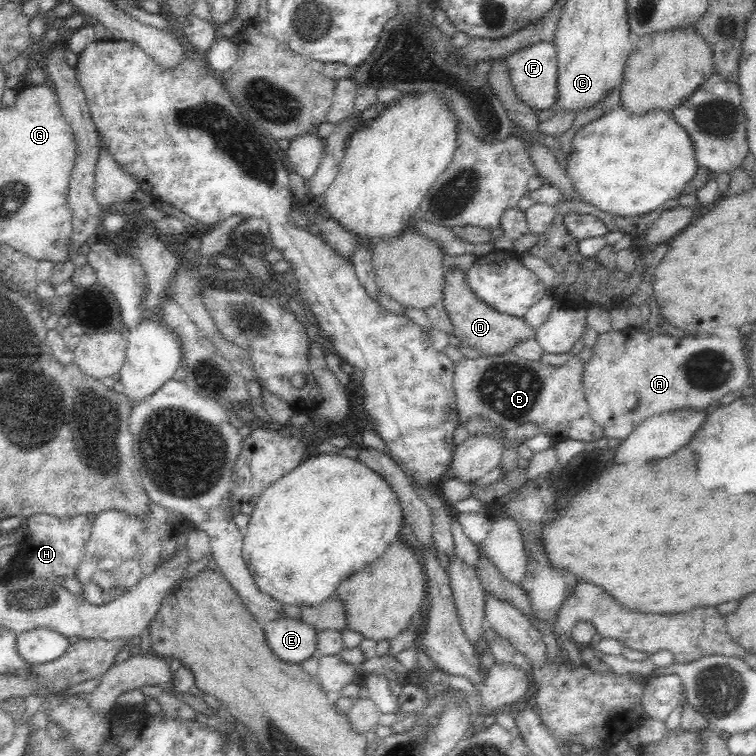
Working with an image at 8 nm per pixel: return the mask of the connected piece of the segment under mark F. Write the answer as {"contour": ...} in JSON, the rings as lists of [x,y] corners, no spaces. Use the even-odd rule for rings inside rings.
{"contour":[[[536,42],[504,57],[515,94],[535,112],[551,108],[558,97],[557,50],[553,42]]]}

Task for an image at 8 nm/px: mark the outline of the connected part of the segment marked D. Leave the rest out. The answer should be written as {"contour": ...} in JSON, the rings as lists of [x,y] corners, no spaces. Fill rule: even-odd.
{"contour":[[[456,266],[444,268],[443,300],[444,309],[452,321],[453,334],[461,344],[470,348],[477,348],[487,356],[494,356],[500,352],[510,351],[514,344],[526,338],[534,339],[536,328],[528,326],[523,317],[502,314],[498,310],[482,302],[466,282],[467,273]]]}

